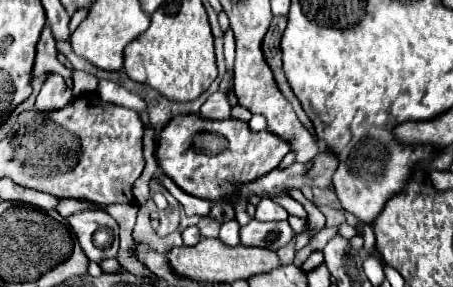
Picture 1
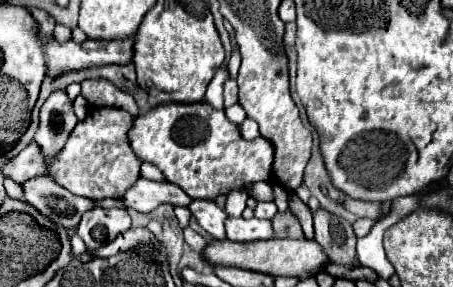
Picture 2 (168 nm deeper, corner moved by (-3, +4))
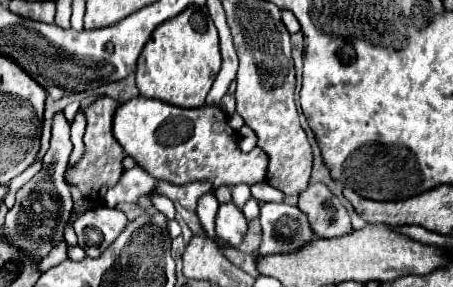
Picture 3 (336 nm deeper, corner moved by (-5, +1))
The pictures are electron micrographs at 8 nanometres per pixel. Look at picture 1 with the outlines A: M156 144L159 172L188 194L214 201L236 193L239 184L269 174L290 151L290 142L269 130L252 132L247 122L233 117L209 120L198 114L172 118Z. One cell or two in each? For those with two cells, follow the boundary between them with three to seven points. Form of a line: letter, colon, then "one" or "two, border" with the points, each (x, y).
A: one

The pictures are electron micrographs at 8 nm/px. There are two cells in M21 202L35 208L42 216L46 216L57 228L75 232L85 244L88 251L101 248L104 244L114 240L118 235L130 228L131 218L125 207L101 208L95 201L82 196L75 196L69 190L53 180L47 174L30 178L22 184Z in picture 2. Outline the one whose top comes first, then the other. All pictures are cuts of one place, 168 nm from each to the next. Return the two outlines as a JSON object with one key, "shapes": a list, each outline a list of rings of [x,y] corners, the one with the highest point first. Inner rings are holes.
{"shapes":[[[[47,174],[26,180],[22,192],[21,202],[49,218],[57,228],[69,232],[74,232],[82,214],[96,205],[89,198],[75,196]]],[[[96,203],[94,208],[82,214],[74,232],[88,251],[101,248],[130,228],[131,218],[126,210],[125,207],[105,209]]]]}

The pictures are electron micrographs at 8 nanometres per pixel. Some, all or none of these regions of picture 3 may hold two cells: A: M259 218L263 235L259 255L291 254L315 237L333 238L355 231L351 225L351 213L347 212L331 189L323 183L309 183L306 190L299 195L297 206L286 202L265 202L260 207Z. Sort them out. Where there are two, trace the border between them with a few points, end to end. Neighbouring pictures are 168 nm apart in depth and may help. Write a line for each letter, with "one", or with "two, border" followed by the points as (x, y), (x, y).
A: two, border (297, 205), (307, 218), (309, 227), (316, 236)

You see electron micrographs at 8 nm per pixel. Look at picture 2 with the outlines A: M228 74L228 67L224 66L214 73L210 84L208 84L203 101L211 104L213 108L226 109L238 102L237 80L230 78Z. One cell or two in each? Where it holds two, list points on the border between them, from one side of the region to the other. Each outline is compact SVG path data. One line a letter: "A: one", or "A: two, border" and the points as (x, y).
A: two, border (228, 76), (222, 88), (224, 108)

